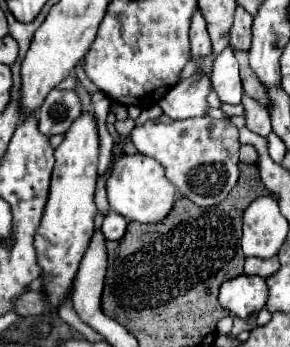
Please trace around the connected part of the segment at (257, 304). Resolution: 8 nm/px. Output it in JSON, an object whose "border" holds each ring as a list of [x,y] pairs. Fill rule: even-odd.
{"border":[[[239,275],[221,285],[219,303],[237,317],[257,315],[267,301],[267,283],[263,277]]]}

